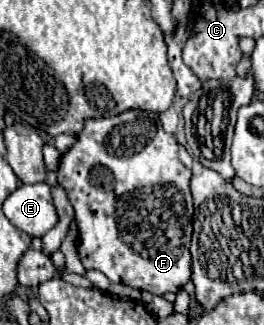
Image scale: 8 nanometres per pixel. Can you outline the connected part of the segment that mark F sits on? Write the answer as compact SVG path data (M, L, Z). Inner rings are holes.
M128 111L128 113L120 113L116 117L106 117L106 119L96 119L96 121L88 121L88 125L84 127L84 131L78 135L76 145L66 151L60 159L60 167L56 171L58 175L58 183L66 189L68 199L76 211L76 223L78 223L78 255L82 265L86 267L86 271L96 269L102 271L112 283L124 283L130 285L134 289L140 291L148 291L154 295L164 295L164 293L178 293L192 277L192 257L190 257L190 239L192 239L192 195L190 195L190 169L186 169L180 159L178 159L178 143L174 135L164 133L162 123L158 119L156 113L148 113L148 111Z

